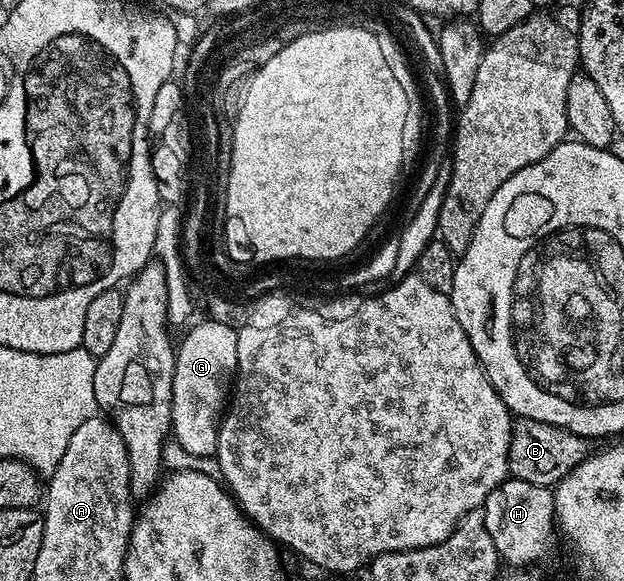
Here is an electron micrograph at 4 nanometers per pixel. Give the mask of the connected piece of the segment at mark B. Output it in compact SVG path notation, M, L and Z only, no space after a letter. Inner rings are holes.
M517 418L513 423L513 435L509 445L509 473L527 484L539 484L550 488L566 478L584 458L591 453L590 439L581 438L575 432L564 430L539 420Z

